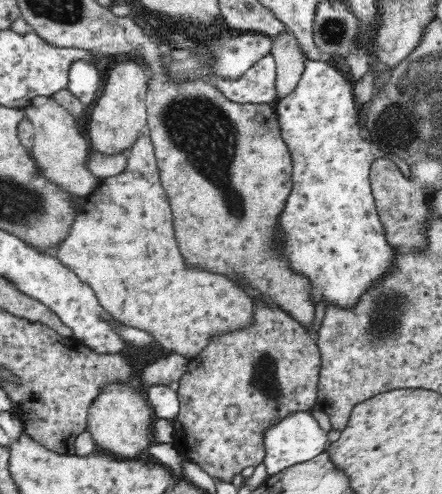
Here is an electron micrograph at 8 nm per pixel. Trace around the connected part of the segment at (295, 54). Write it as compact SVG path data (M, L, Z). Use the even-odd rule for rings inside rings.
M286 27L272 36L271 53L277 66L276 82L284 98L298 87L306 70L307 56L302 51L296 35Z

